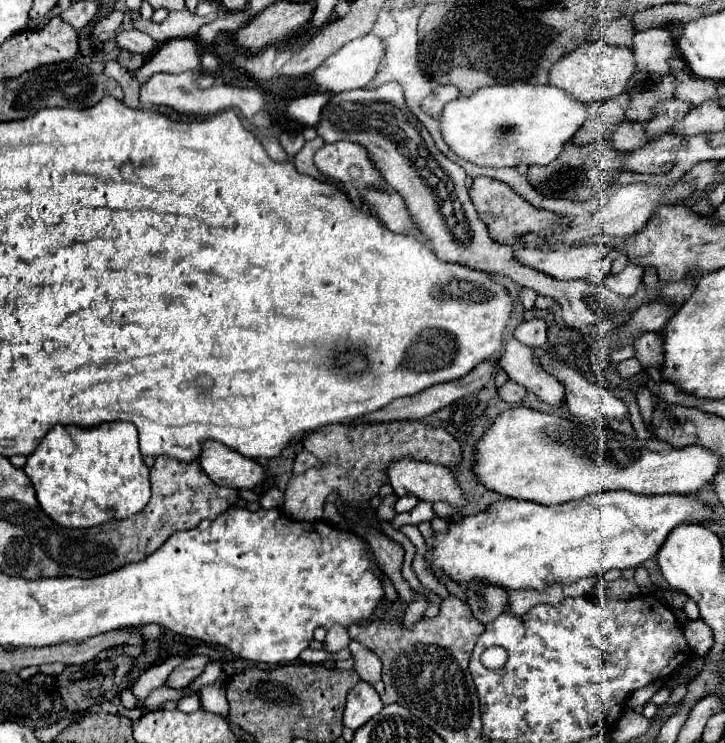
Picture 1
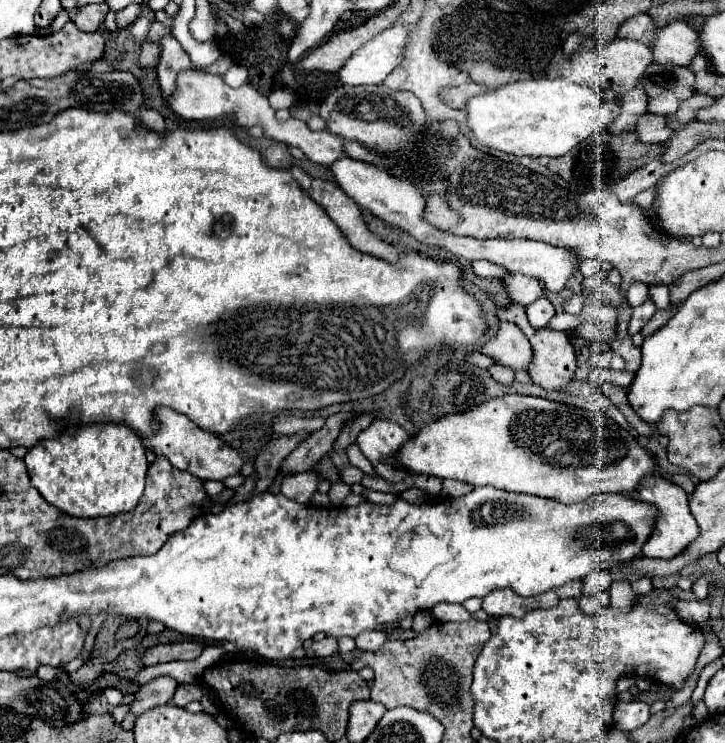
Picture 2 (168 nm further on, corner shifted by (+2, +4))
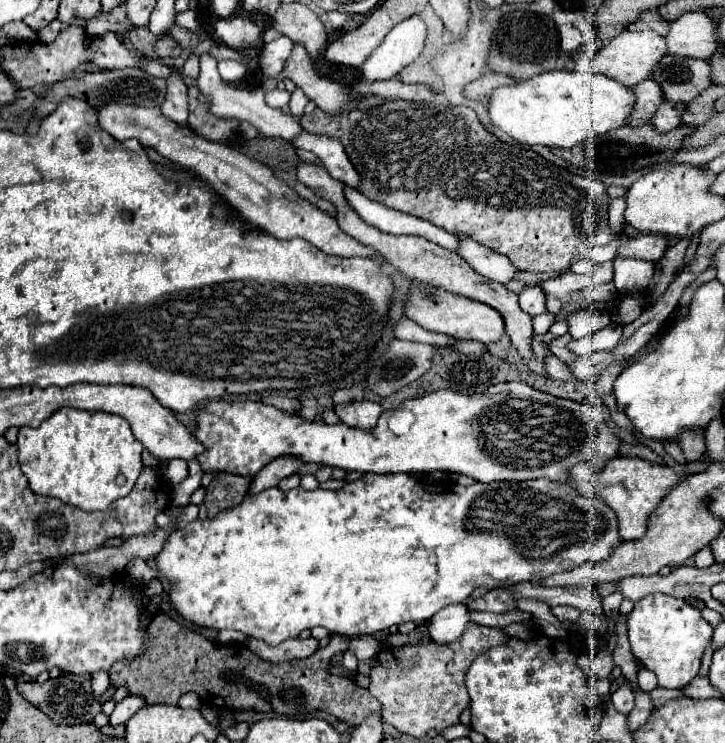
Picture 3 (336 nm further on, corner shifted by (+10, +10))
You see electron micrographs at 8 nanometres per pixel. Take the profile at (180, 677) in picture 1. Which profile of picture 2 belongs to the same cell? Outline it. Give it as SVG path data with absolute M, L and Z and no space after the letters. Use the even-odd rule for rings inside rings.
M156 677L152 679L150 683L142 685L136 693L136 699L134 703L130 705L132 713L134 715L140 715L156 705L166 705L170 703L172 695L174 695L174 689L178 687L178 681L172 679L172 677Z

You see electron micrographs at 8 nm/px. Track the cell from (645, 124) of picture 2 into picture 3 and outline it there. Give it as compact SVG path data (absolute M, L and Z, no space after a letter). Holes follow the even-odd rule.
M666 101L662 109L658 109L656 117L650 121L654 127L658 127L660 131L670 131L674 127L678 127L682 123L682 111L686 109L684 103L670 103Z

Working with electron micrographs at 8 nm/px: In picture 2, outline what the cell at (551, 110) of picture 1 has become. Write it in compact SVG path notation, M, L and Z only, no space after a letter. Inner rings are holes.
M562 77L540 81L516 81L470 97L466 101L466 125L474 135L476 145L498 149L516 157L562 157L586 137L604 131L610 125L610 119L614 119L614 115L618 115L618 101L606 101L602 93L588 87L580 87Z

